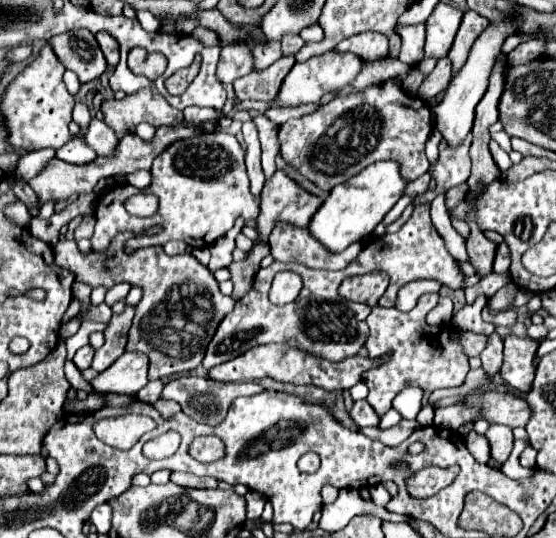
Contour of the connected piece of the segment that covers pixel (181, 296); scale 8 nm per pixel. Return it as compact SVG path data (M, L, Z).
M125 233L117 235L109 245L109 251L89 251L81 253L75 241L61 239L55 251L55 263L63 269L73 269L76 280L87 283L91 289L105 287L111 289L115 283L139 283L143 289L143 297L137 303L133 327L141 327L143 323L143 347L129 347L129 351L141 351L149 357L149 379L163 379L175 373L195 369L205 355L207 341L213 339L213 331L217 331L217 323L233 311L235 301L231 297L221 295L219 283L213 273L201 265L193 255L175 255L167 257L163 247L147 247L139 249L133 255L123 253Z

